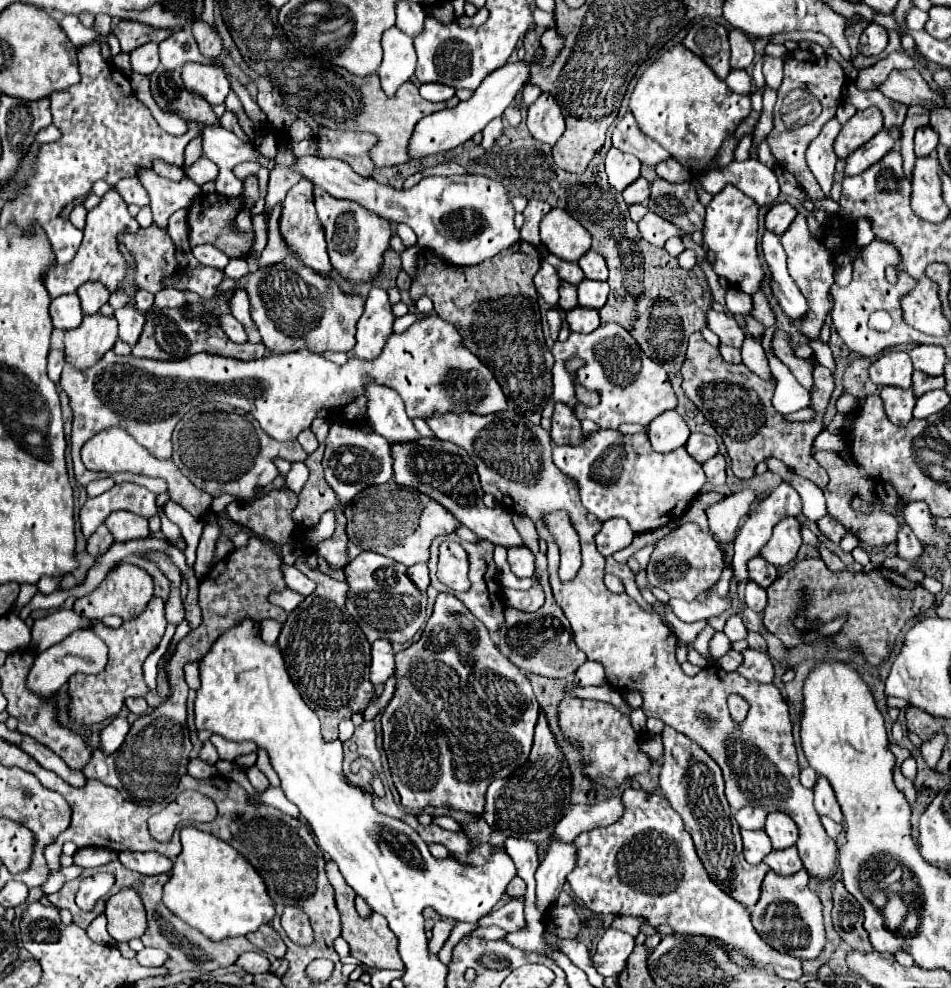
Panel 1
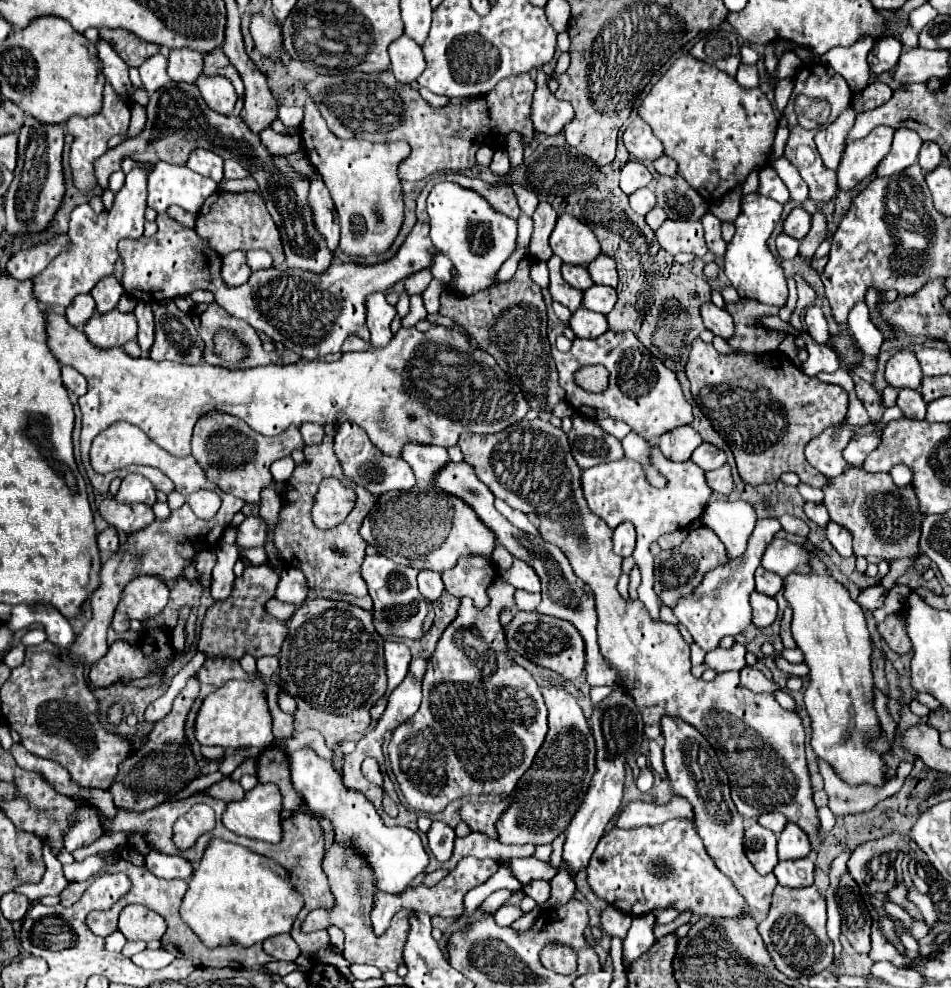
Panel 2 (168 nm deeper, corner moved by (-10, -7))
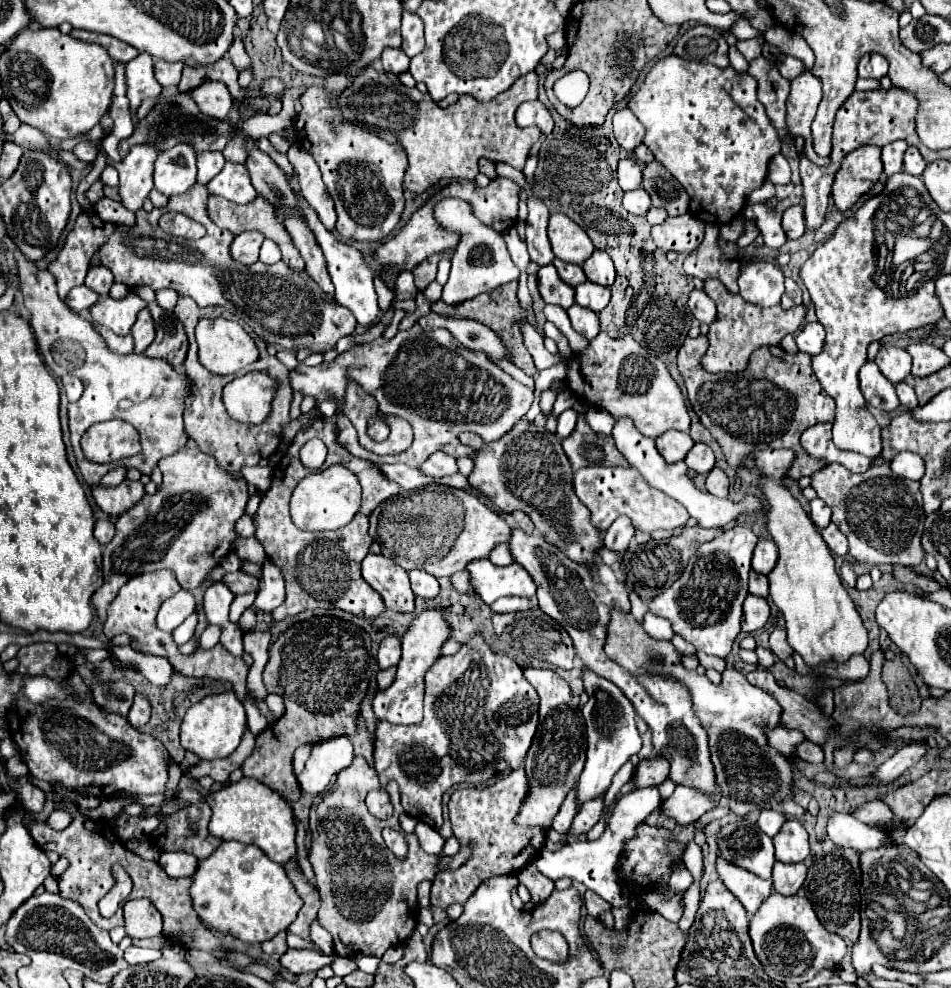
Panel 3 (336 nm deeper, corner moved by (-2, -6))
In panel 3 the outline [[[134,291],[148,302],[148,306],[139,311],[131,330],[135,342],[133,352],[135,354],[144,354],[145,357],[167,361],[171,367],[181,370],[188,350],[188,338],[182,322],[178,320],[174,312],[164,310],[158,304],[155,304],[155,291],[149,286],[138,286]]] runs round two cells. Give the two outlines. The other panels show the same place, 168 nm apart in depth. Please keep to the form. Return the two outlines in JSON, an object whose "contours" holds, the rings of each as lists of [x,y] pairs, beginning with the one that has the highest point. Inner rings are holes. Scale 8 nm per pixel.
{"contours":[[[[138,286],[134,291],[148,302],[147,308],[155,324],[156,337],[143,354],[145,357],[167,361],[171,367],[181,370],[188,350],[188,338],[182,322],[174,312],[155,304],[155,291],[149,286]]],[[[148,308],[139,311],[131,335],[135,342],[133,350],[135,354],[143,354],[146,348],[154,341],[156,337],[154,318]]]]}

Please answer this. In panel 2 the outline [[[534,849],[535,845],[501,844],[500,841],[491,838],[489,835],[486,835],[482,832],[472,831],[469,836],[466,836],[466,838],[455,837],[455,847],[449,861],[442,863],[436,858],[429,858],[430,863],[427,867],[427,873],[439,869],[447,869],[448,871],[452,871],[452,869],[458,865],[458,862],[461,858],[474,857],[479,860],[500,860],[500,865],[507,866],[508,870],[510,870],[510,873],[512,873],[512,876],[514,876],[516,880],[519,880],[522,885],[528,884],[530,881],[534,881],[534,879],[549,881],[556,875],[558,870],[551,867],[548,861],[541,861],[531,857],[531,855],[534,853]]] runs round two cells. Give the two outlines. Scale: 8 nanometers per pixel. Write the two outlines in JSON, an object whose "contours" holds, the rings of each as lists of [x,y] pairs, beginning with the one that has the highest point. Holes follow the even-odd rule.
{"contours":[[[[472,831],[466,838],[455,837],[455,847],[451,859],[447,862],[439,862],[436,858],[429,858],[430,863],[427,873],[434,870],[447,869],[452,871],[458,865],[461,858],[474,857],[479,860],[493,859],[514,859],[531,857],[535,845],[505,845],[497,839],[491,838],[482,832]]],[[[533,857],[501,859],[499,863],[507,866],[512,876],[519,880],[522,885],[528,884],[534,879],[549,881],[558,871],[551,867],[548,861],[541,861]]]]}

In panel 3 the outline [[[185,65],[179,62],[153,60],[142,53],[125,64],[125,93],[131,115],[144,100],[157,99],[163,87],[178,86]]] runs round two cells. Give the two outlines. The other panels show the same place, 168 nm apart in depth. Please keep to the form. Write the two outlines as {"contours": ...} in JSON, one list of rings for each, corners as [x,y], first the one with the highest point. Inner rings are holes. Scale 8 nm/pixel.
{"contours":[[[[140,52],[125,64],[125,93],[132,116],[144,100],[157,99],[162,89],[154,77],[151,55]]],[[[161,59],[153,60],[154,77],[161,87],[178,86],[185,65],[179,62],[166,62]]]]}

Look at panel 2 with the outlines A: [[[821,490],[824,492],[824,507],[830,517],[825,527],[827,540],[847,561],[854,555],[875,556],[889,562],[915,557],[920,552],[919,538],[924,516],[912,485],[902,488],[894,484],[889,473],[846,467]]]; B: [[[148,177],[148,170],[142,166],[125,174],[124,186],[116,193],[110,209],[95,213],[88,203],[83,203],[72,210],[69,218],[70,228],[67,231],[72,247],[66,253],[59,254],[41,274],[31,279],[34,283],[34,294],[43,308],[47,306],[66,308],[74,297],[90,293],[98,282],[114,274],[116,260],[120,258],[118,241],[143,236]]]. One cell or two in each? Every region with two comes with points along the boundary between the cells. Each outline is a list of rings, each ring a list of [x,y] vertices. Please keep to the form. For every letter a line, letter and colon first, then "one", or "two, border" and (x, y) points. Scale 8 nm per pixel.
A: two, border (830, 521), (835, 521), (850, 533), (853, 554)
B: one

